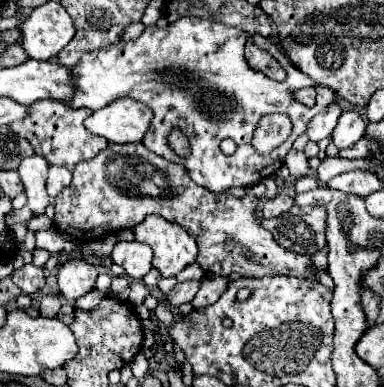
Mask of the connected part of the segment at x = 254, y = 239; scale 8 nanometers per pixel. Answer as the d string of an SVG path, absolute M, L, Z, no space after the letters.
M110 143L108 149L104 149L100 155L96 155L90 161L82 161L76 165L72 173L72 183L56 197L56 215L54 223L60 231L72 233L72 237L80 243L90 243L100 239L102 235L132 229L134 225L142 223L148 215L160 215L170 223L182 225L198 243L200 257L196 259L198 265L212 275L230 275L240 273L242 277L264 277L264 275L296 275L306 279L316 279L314 275L306 275L310 267L310 257L298 255L294 251L288 251L280 247L274 237L262 227L262 219L256 217L258 211L258 197L248 193L242 199L234 197L230 193L212 193L204 191L204 187L192 183L188 179L188 173L184 167L176 163L168 163L166 159L160 159L158 155L152 155L142 143L128 143L128 145L116 145Z

